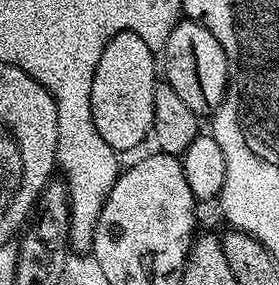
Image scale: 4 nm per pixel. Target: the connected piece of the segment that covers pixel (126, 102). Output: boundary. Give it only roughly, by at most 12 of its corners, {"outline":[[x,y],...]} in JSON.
{"outline":[[137,30],[111,37],[92,122],[117,151],[153,125],[158,59]]}

